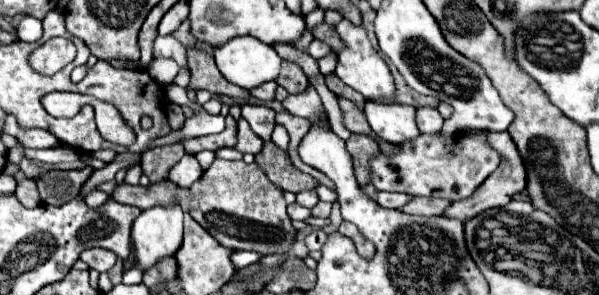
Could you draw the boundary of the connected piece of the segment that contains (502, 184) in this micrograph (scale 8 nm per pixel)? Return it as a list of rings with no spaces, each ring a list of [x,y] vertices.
[[[486,132],[488,134],[488,142],[494,150],[498,150],[502,154],[502,162],[500,166],[496,168],[496,172],[492,172],[486,182],[482,186],[476,188],[476,192],[466,198],[466,200],[458,200],[458,202],[452,202],[450,208],[446,208],[446,212],[442,216],[446,218],[456,218],[460,222],[468,222],[470,218],[478,216],[480,212],[488,210],[488,208],[496,208],[496,206],[506,206],[514,194],[522,192],[526,188],[526,182],[528,182],[528,176],[526,176],[526,168],[524,168],[524,162],[522,162],[522,156],[518,154],[518,148],[512,140],[512,136],[508,132]]]

